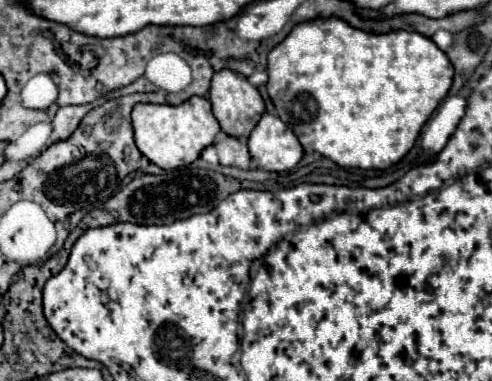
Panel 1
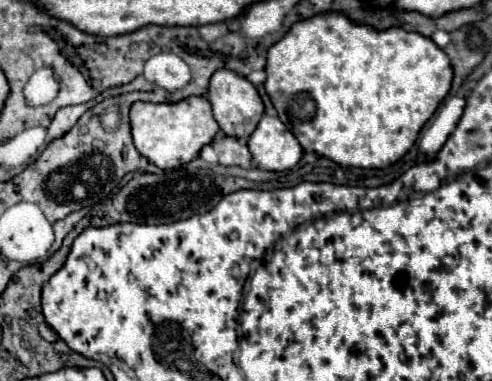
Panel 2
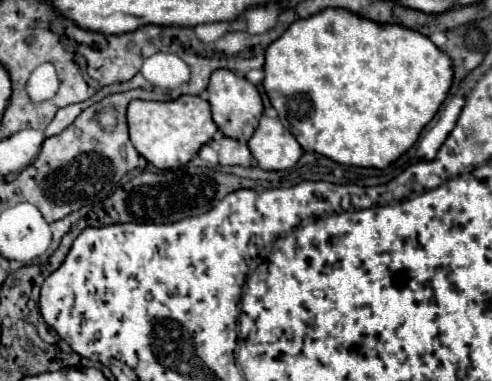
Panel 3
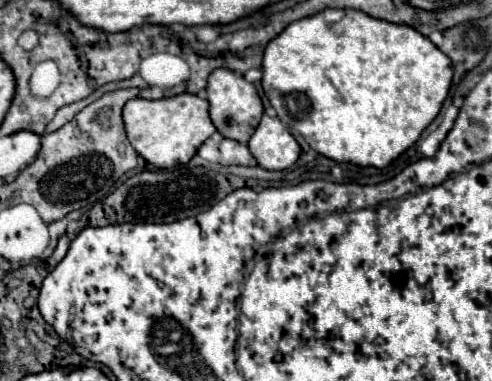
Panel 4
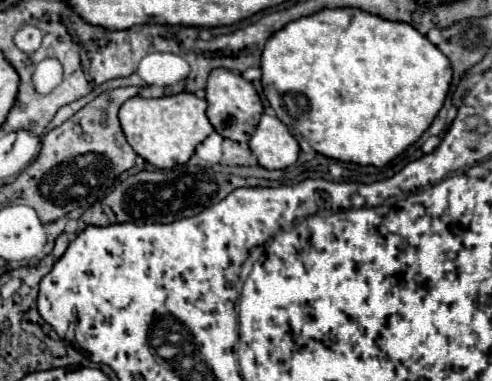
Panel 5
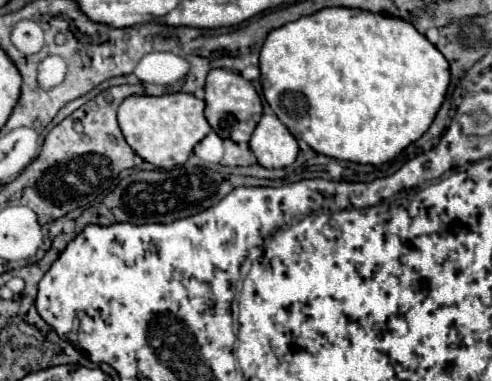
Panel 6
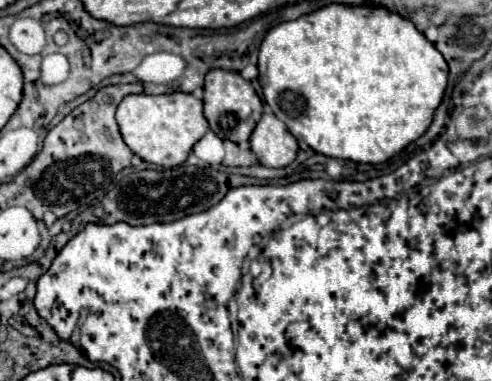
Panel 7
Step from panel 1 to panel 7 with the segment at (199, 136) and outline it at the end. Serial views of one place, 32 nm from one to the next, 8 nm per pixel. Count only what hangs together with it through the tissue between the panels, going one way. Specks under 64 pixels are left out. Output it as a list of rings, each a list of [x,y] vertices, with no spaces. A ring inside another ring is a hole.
[[[172,92],[162,96],[130,94],[120,102],[116,120],[124,142],[134,154],[160,168],[174,168],[186,162],[192,146],[210,130],[202,108],[202,100],[184,92]]]

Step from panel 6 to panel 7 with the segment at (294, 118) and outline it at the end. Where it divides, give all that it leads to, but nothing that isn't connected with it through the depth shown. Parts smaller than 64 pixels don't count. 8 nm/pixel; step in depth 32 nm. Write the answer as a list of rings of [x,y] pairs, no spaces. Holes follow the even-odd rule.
[[[330,4],[320,8],[314,14],[308,16],[300,16],[298,20],[292,22],[282,22],[278,26],[274,26],[262,46],[260,46],[260,54],[258,54],[258,82],[262,86],[262,94],[266,104],[272,108],[272,112],[288,126],[288,130],[296,136],[302,138],[314,152],[320,152],[324,156],[330,158],[340,158],[340,160],[352,160],[352,162],[362,162],[362,164],[380,164],[390,160],[392,156],[396,156],[400,150],[404,150],[410,142],[418,140],[428,126],[432,124],[434,112],[440,106],[446,86],[448,86],[448,64],[444,60],[444,56],[440,56],[440,52],[434,48],[432,42],[428,42],[424,38],[424,34],[420,34],[414,24],[408,18],[402,18],[394,12],[388,12],[386,8],[372,8],[368,4],[352,8],[352,6],[344,6],[344,4]]]

